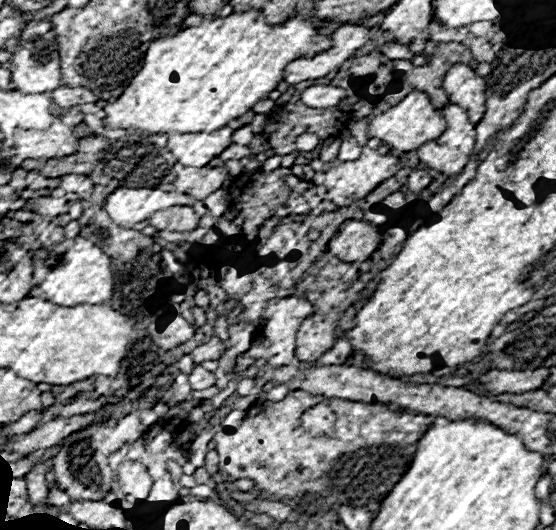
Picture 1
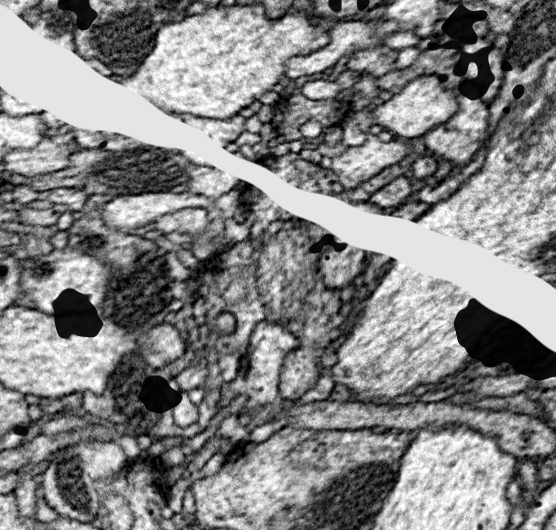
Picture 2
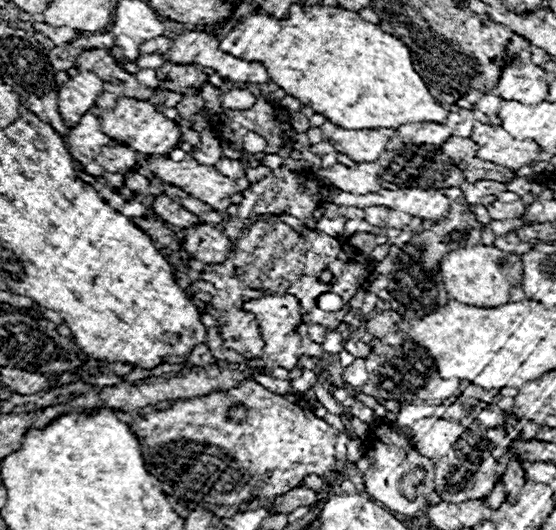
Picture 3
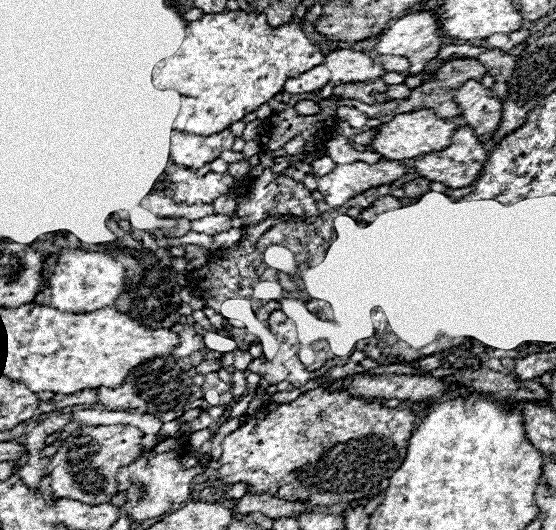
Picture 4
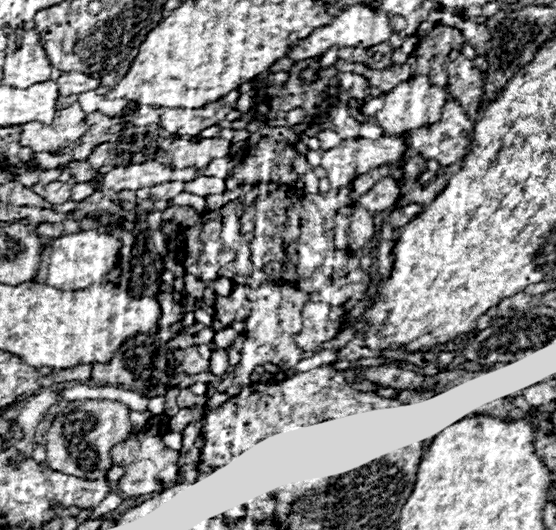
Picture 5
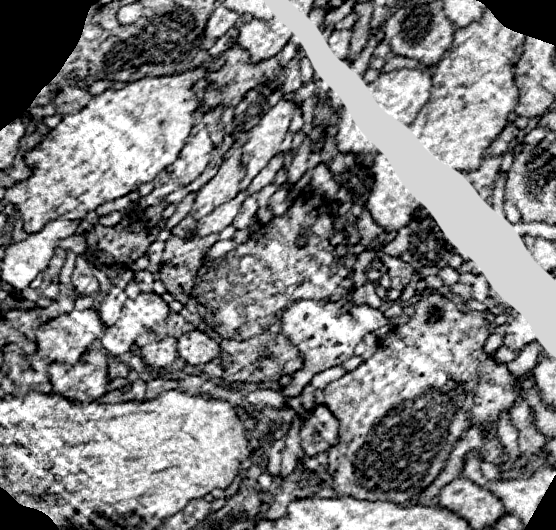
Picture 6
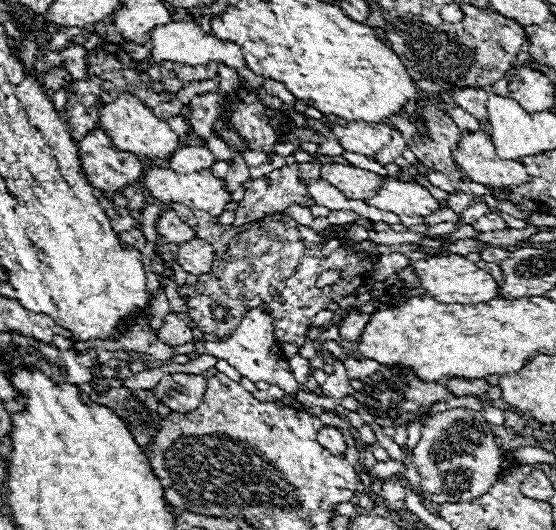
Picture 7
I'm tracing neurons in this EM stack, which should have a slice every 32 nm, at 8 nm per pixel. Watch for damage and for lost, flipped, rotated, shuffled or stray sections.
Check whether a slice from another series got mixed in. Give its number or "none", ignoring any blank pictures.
none

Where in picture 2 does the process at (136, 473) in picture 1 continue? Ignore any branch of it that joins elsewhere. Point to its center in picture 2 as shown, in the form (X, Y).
(120, 514)

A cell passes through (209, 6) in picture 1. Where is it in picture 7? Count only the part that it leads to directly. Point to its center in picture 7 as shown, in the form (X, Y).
(354, 5)

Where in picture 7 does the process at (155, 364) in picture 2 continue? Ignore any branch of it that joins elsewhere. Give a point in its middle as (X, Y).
(353, 327)

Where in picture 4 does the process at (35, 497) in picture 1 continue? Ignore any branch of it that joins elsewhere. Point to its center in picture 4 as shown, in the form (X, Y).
(30, 474)

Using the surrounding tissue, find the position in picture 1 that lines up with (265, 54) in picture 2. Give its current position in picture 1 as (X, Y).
(265, 60)

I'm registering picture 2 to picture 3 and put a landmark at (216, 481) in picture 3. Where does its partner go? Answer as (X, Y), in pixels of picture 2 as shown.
(331, 512)

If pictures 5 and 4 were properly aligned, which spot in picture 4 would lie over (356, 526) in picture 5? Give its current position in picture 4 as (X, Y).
(344, 492)

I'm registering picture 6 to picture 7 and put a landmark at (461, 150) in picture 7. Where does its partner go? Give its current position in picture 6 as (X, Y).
(249, 54)

